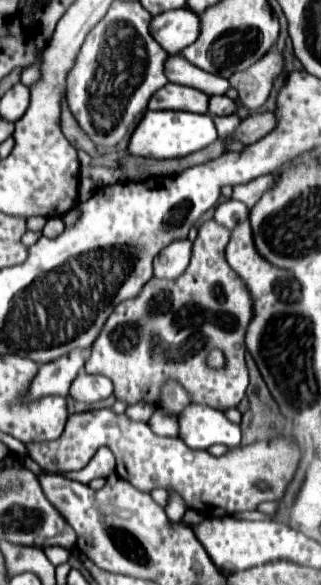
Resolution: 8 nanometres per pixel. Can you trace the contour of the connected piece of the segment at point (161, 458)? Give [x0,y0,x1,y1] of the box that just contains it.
[28,408,300,516]

